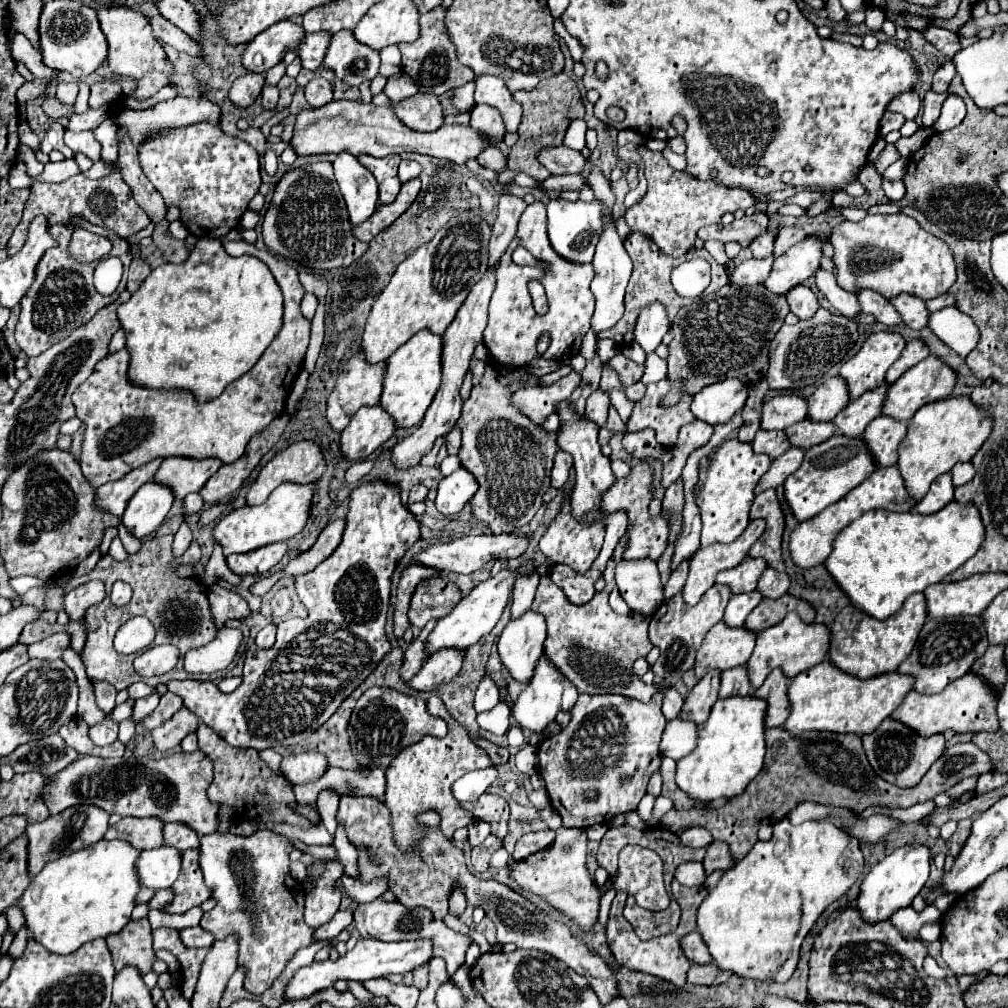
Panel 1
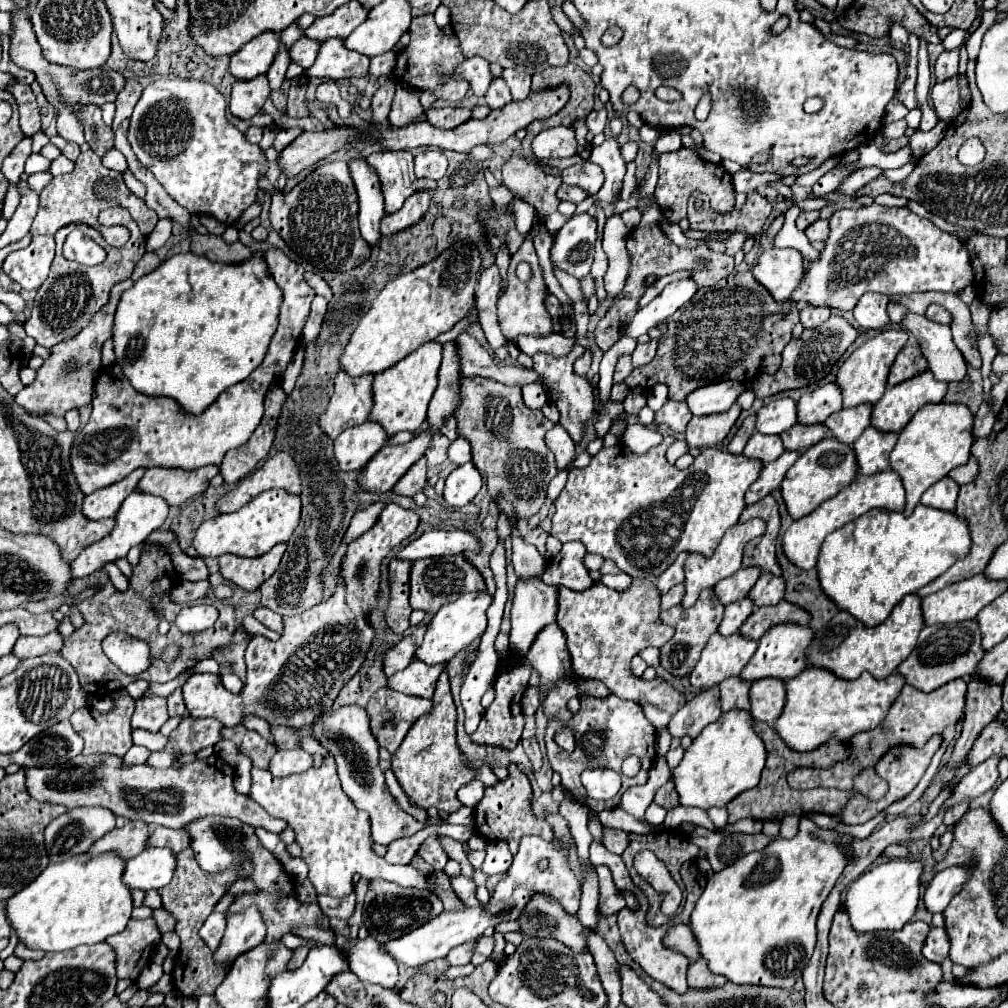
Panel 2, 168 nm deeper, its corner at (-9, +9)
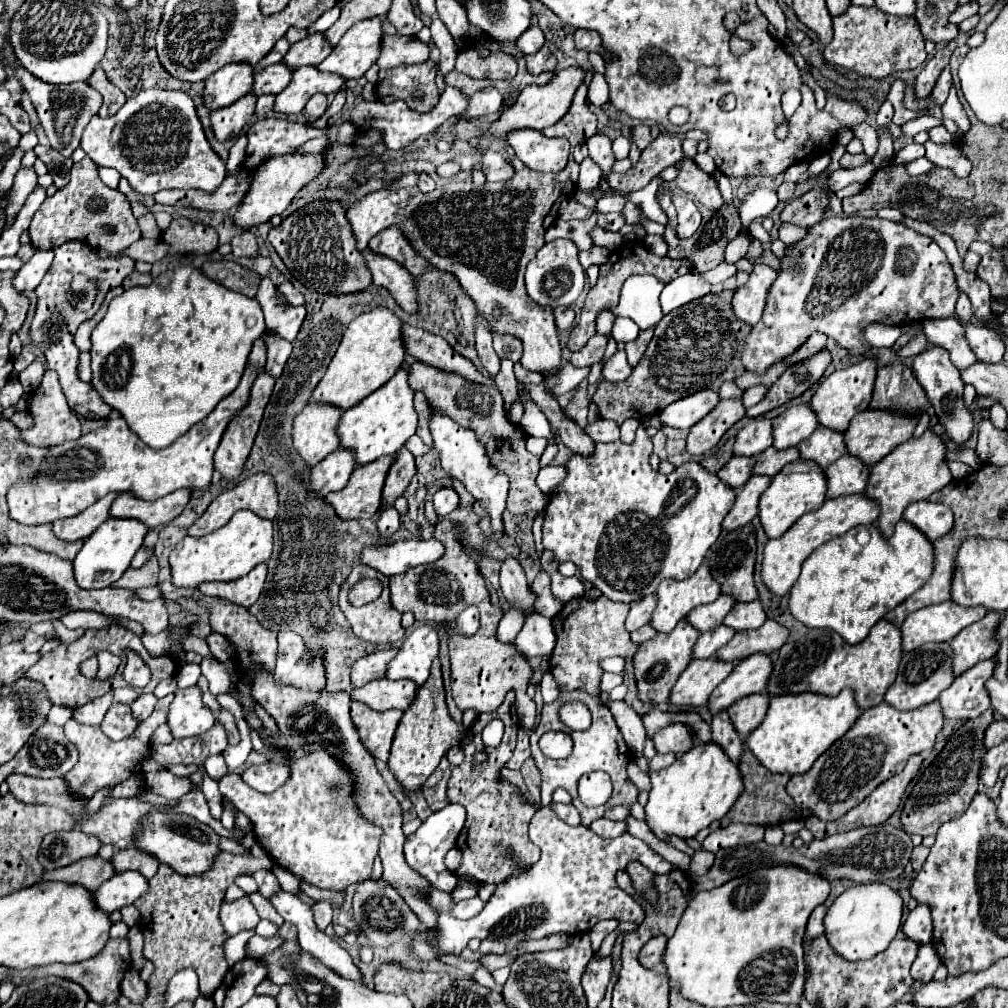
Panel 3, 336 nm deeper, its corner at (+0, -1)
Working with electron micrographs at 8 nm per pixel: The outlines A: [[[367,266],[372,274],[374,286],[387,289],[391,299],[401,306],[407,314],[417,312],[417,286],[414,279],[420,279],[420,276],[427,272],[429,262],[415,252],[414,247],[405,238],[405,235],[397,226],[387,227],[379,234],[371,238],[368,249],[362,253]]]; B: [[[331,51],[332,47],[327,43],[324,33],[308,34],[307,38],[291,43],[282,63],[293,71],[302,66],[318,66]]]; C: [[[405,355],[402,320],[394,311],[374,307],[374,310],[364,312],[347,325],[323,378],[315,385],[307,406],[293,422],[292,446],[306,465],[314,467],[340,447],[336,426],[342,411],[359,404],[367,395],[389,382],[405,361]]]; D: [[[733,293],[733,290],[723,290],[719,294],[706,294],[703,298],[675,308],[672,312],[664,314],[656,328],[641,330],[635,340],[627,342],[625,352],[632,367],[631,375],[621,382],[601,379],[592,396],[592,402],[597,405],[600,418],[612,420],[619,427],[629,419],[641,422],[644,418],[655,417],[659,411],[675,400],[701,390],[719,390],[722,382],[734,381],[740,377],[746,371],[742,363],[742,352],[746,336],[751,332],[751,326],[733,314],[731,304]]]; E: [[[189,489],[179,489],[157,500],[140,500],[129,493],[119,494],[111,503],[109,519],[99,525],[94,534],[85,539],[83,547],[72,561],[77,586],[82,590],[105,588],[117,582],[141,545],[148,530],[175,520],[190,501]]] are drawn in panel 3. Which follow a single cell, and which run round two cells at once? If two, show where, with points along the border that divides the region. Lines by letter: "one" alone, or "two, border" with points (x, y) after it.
A: two, border (368, 249), (400, 263), (414, 278)
B: one
C: two, border (308, 403), (319, 402), (321, 404), (335, 405), (342, 410)
D: two, border (654, 329), (646, 350), (633, 367)
E: two, border (109, 517), (138, 519), (149, 529)

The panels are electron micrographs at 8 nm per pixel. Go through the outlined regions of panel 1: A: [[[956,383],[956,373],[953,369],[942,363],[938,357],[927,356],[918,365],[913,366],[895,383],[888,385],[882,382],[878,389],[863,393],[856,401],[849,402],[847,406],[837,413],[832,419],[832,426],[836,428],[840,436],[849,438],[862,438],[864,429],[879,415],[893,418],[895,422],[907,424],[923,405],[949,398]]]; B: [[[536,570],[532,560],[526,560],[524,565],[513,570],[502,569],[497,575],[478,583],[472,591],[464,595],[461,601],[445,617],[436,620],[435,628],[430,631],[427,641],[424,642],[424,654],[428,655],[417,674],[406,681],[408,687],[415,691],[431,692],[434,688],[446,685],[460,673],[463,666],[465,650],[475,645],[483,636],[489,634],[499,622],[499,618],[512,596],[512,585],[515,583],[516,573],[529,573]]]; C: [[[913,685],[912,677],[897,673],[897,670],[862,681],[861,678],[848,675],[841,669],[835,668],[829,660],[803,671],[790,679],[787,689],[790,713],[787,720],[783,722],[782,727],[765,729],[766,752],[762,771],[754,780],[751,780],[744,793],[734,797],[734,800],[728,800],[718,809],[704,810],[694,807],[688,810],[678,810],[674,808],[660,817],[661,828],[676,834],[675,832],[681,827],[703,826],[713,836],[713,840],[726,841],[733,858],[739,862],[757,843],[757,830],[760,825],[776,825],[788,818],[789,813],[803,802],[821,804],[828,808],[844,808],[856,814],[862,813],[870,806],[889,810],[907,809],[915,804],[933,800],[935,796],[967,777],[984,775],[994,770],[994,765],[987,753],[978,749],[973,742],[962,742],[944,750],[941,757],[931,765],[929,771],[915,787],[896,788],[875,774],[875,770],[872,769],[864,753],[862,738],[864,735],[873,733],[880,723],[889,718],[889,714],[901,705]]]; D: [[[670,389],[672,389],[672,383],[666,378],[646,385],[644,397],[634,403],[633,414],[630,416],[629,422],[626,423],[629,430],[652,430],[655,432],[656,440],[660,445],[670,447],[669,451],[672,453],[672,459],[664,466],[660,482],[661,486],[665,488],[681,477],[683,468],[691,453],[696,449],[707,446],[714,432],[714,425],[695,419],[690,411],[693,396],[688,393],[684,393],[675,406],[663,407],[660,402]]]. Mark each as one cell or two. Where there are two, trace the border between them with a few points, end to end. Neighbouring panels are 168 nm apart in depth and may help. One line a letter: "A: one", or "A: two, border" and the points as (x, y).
A: two, border (888, 385), (880, 411), (881, 414)
B: two, border (463, 652), (444, 648), (428, 656)
C: two, border (781, 727), (793, 737), (816, 730), (853, 732), (861, 738)
D: two, border (695, 420), (687, 422), (678, 431), (676, 440), (670, 447)

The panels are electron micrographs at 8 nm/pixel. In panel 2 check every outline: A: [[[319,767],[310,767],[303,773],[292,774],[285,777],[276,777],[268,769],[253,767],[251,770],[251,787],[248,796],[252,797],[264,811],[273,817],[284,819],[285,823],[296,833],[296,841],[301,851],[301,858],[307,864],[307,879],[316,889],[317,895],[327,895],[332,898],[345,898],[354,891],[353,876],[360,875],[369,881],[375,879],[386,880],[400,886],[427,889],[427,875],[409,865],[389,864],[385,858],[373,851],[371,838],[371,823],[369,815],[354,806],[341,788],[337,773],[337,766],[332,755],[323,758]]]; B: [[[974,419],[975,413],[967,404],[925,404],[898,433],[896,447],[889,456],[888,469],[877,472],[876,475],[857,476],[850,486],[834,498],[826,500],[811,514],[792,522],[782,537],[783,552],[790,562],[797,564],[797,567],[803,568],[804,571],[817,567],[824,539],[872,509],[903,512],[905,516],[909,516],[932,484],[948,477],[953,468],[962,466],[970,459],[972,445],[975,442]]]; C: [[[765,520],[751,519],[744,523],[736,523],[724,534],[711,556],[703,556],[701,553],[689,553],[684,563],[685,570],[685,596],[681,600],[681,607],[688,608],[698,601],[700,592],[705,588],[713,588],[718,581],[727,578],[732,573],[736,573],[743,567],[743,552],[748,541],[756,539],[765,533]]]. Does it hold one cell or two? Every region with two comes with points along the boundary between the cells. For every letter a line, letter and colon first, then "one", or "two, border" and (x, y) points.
A: one
B: two, border (890, 466), (901, 479), (903, 485), (905, 492), (903, 511)
C: one

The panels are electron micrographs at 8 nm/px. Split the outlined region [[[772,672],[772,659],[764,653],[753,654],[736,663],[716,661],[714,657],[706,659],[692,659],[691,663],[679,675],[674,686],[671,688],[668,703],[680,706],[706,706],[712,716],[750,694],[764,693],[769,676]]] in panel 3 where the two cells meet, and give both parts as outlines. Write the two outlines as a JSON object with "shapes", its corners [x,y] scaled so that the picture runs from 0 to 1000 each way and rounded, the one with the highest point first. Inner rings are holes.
{"shapes":[[[[758,648],[747,649],[738,655],[731,656],[727,660],[725,669],[709,682],[701,702],[706,710],[744,688],[758,688],[763,671],[766,667],[766,654]]],[[[708,652],[687,654],[666,683],[663,697],[675,700],[700,700],[709,682],[713,681],[725,666],[728,658],[710,656]]]]}

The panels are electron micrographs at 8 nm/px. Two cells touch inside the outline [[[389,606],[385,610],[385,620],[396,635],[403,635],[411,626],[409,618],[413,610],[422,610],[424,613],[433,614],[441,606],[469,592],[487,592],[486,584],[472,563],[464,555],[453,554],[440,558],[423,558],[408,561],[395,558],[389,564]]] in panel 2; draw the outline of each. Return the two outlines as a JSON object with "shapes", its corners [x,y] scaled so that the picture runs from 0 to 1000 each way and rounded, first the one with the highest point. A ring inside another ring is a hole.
{"shapes":[[[[449,550],[437,554],[420,554],[411,557],[406,571],[406,597],[410,605],[430,609],[438,601],[465,587],[483,587],[482,579],[468,559],[460,551]]],[[[392,554],[386,560],[386,601],[382,615],[393,630],[400,630],[408,621],[406,613],[410,606],[406,597],[406,571],[409,557]]]]}

